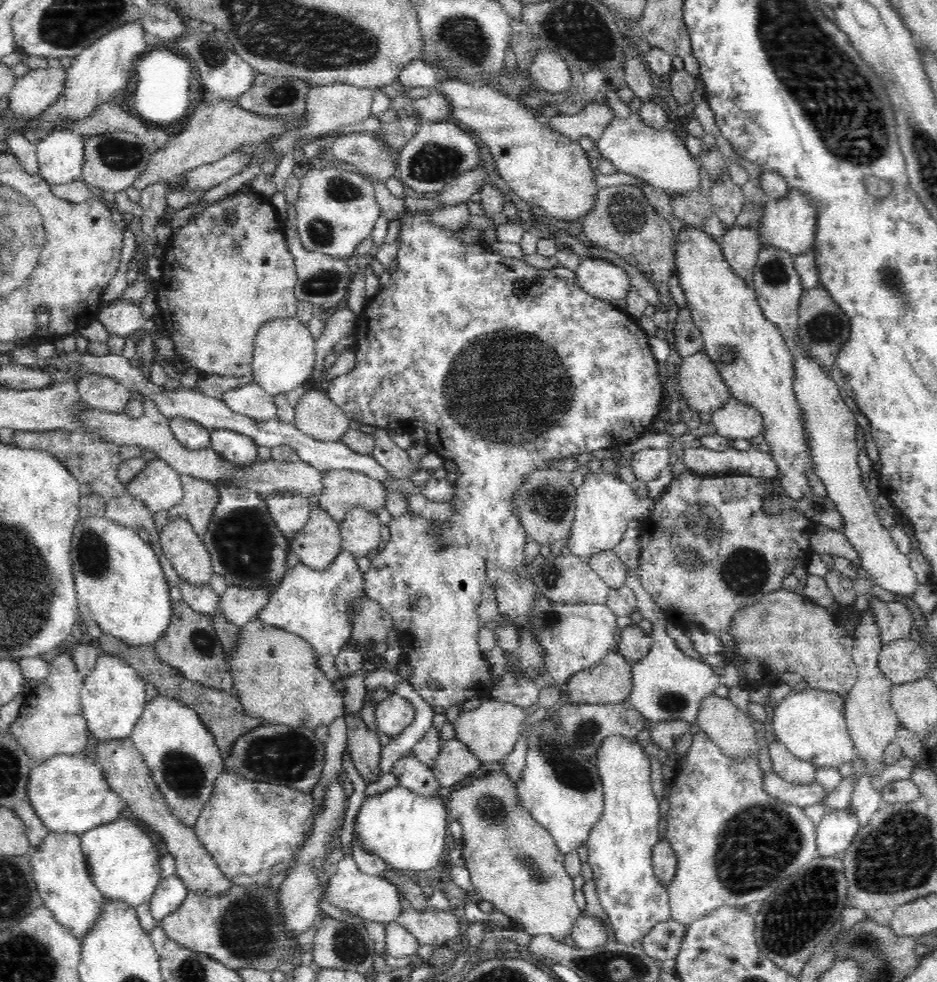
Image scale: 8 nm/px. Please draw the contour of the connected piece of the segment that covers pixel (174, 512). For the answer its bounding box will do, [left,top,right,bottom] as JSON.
[167,475,220,537]

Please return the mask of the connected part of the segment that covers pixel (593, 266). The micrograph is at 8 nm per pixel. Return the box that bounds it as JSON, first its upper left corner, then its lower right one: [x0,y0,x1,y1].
[574,259,632,301]

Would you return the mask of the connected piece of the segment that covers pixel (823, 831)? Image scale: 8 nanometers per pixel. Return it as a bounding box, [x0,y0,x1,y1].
[816,809,860,856]

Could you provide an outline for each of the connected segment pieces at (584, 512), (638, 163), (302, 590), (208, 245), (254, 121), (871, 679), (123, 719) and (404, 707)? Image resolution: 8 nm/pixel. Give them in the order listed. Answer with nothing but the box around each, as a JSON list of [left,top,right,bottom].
[[566,470,657,561],[596,112,700,198],[259,549,365,656],[154,189,298,377],[133,99,288,192],[845,608,901,776],[80,653,146,742],[375,693,415,737]]

